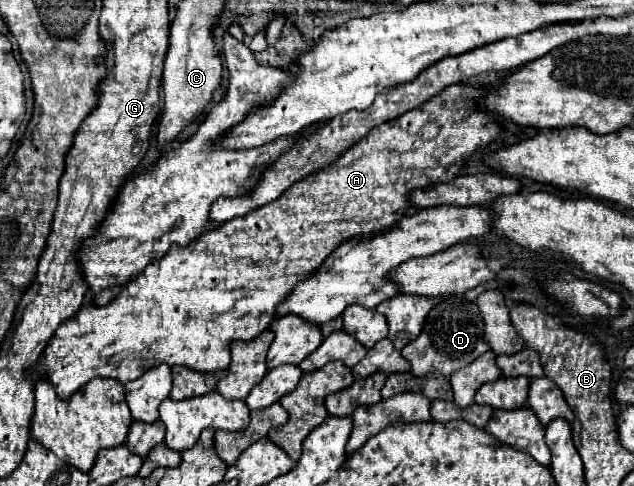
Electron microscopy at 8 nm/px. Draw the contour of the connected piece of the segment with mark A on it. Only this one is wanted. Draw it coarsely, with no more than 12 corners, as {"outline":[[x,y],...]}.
{"outline":[[448,87],[88,301],[26,373],[66,401],[228,369],[336,245],[500,133]]}

